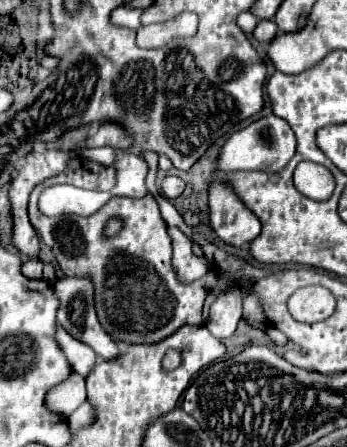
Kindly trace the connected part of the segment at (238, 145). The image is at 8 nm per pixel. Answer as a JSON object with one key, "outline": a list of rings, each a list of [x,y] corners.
{"outline":[[[267,115],[245,129],[233,133],[227,143],[223,145],[219,157],[217,157],[217,171],[219,173],[235,173],[235,171],[265,171],[265,173],[279,173],[285,169],[285,165],[293,159],[295,155],[295,133],[293,129],[285,123],[285,119],[277,115]]]}

